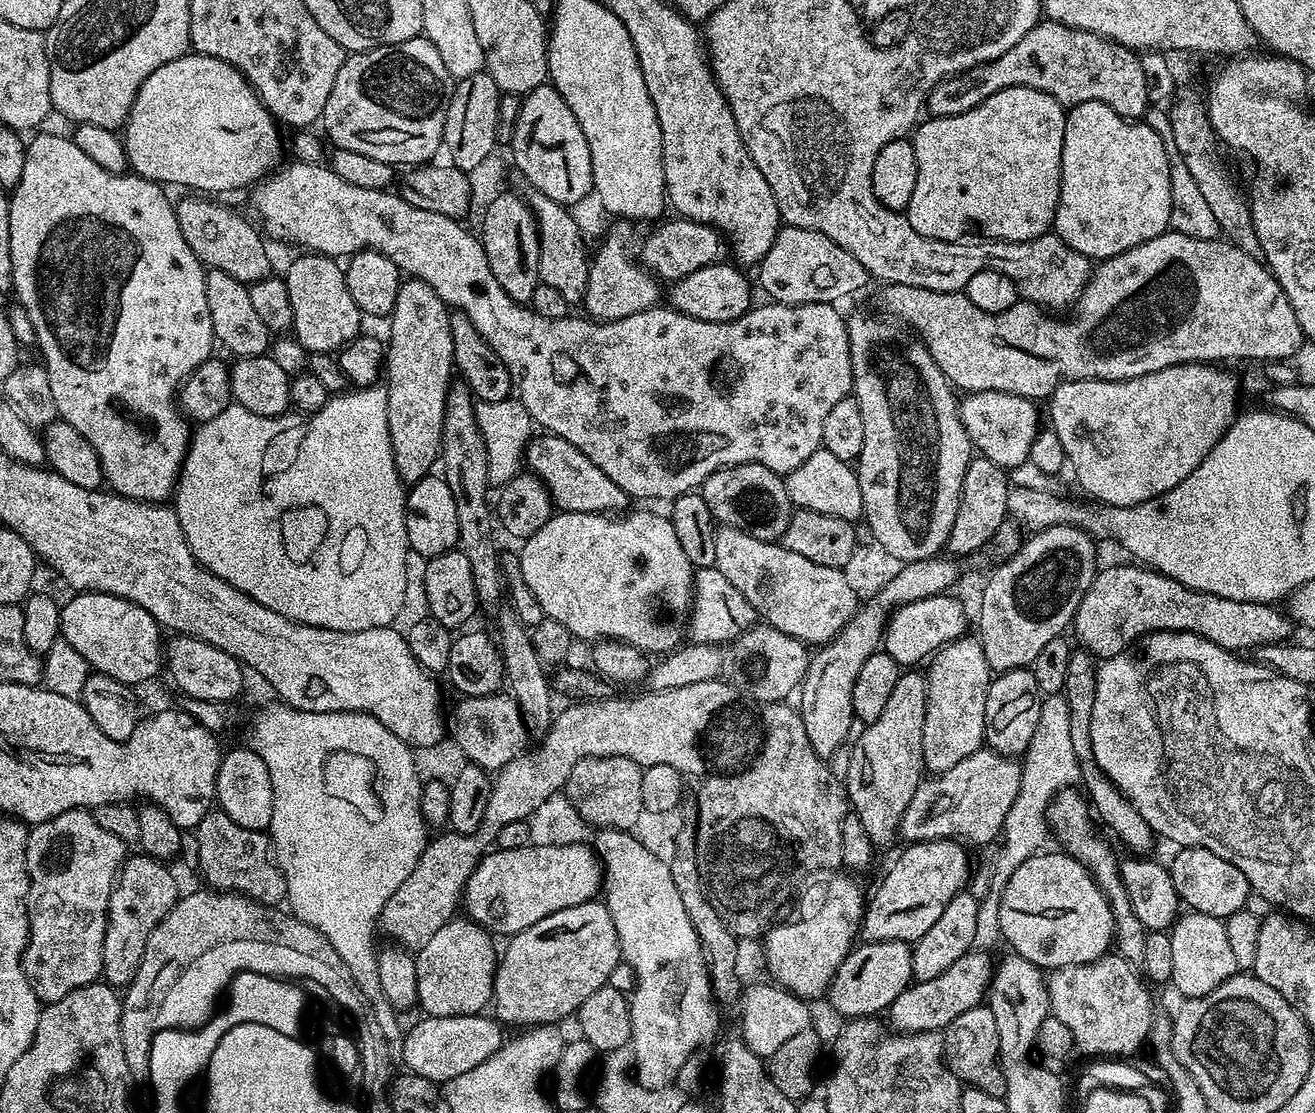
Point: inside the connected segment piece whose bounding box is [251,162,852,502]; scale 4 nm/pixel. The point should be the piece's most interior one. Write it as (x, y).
(658, 401)

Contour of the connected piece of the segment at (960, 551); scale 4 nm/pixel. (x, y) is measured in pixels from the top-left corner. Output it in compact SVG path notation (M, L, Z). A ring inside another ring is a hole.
M977 455L968 463L966 478L962 482L960 509L954 518L954 526L950 530L950 538L946 545L947 551L953 557L961 558L960 556L968 556L971 552L979 553L985 544L991 542L994 534L1009 519L1009 487L1009 473L985 456Z

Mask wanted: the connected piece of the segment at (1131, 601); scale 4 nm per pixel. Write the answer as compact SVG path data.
M1135 563L1101 567L1096 573L1086 598L1078 606L1071 627L1076 628L1079 647L1101 661L1122 654L1142 636L1151 632L1189 632L1198 634L1228 652L1243 653L1243 648L1255 650L1264 644L1283 644L1294 631L1294 625L1279 607L1254 602L1234 602L1182 586L1169 576Z

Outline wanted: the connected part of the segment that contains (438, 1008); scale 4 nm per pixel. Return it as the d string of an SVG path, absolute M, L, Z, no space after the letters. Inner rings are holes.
M453 918L449 924L442 926L426 946L415 953L418 970L418 1004L429 1016L474 1016L489 1007L492 998L492 987L496 977L498 948L492 945L493 933L488 932L480 924L467 918Z

